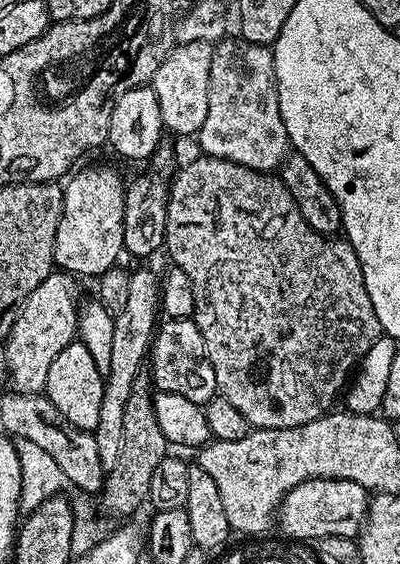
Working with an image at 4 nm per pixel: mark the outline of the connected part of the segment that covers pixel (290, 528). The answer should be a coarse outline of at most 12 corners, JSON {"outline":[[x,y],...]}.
{"outline":[[315,477],[282,499],[288,537],[355,538],[368,519],[369,490]]}

